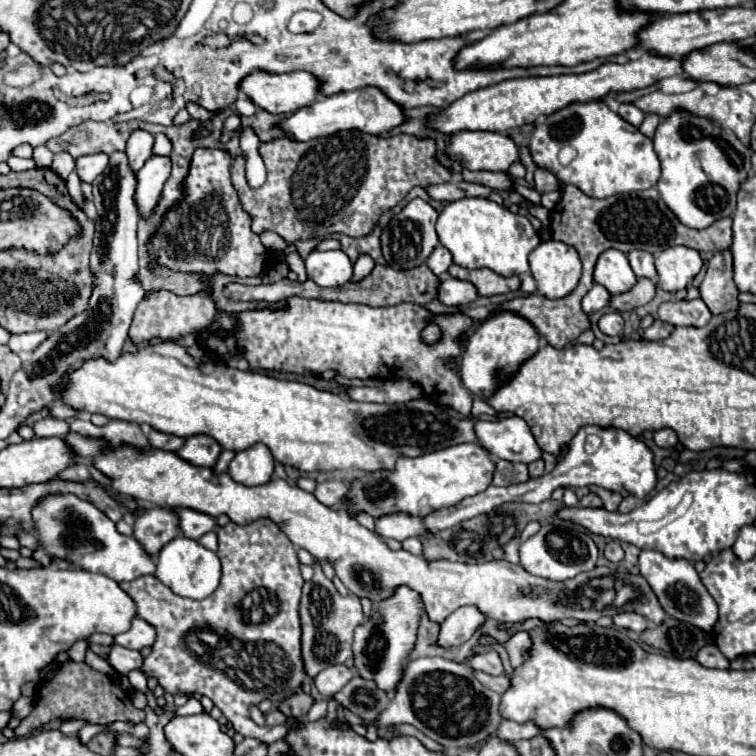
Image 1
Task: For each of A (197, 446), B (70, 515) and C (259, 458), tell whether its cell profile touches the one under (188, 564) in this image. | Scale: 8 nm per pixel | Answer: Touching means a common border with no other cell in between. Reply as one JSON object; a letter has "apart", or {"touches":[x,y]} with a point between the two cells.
{"A":"apart","B":{"touches":[155,565]},"C":"apart"}

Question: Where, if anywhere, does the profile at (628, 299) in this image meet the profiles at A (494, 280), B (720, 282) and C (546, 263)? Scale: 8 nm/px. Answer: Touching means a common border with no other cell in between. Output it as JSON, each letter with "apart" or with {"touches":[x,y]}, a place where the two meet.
{"A":"apart","B":"apart","C":"apart"}

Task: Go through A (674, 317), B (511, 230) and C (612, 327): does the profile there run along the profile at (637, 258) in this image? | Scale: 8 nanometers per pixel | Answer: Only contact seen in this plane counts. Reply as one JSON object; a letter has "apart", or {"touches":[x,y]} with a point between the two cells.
{"A":"apart","B":"apart","C":"apart"}

